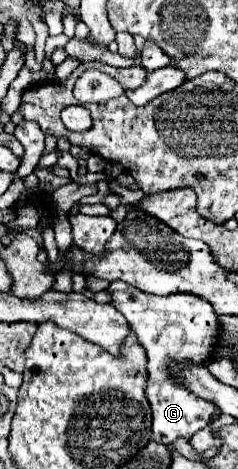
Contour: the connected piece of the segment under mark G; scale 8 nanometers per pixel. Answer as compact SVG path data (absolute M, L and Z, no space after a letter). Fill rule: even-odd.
M114 281L108 291L114 297L112 305L126 317L130 329L138 335L148 355L146 397L152 407L152 441L174 445L178 439L190 439L196 431L210 423L216 407L210 401L196 397L190 389L178 387L170 375L170 363L206 365L214 357L220 329L214 307L192 293L172 293L160 297L142 293L140 289L134 289L122 281Z

